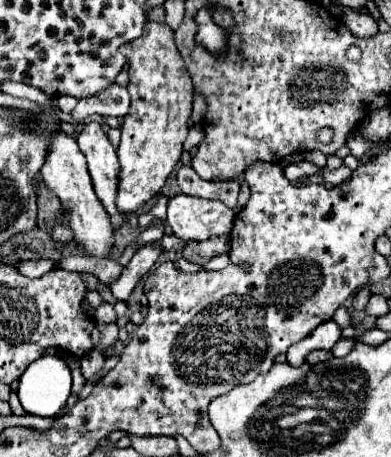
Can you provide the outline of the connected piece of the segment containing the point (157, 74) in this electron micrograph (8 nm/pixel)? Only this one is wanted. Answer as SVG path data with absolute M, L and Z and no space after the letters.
M147 21L143 35L121 47L129 63L131 109L121 125L121 143L117 149L121 175L117 205L123 213L133 213L159 193L167 177L179 163L187 121L191 117L193 81L173 41L173 31L165 23Z

